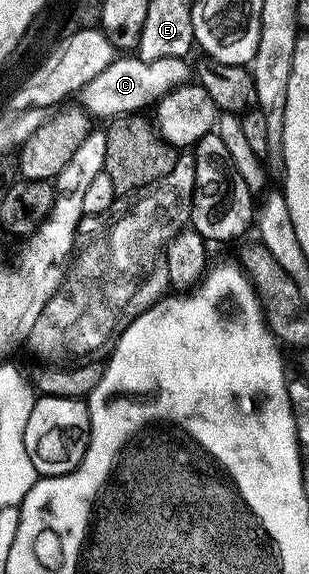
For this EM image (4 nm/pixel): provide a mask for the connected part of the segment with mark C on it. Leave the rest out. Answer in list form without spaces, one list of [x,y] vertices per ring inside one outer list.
[[[124,55],[99,73],[81,91],[82,109],[92,117],[110,120],[125,114],[138,113],[143,107],[150,107],[163,98],[169,91],[184,85],[191,76],[190,63],[179,57],[165,57],[163,60],[146,62],[138,56]]]

